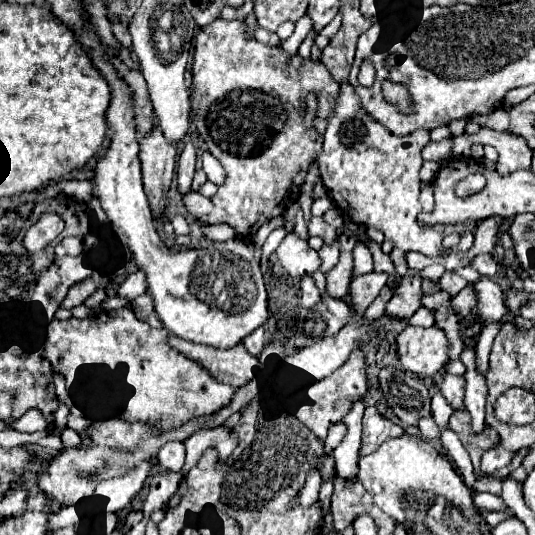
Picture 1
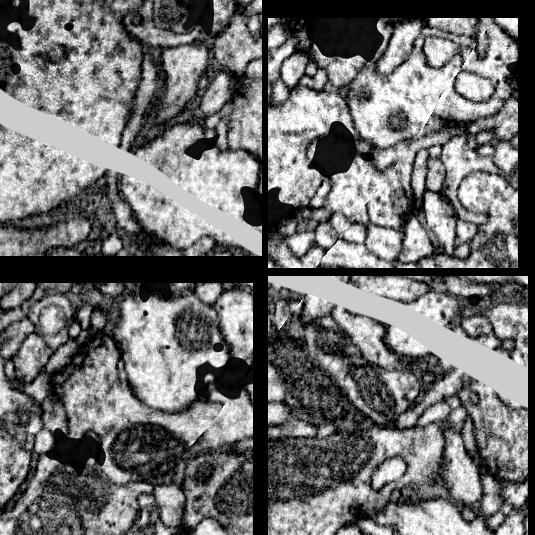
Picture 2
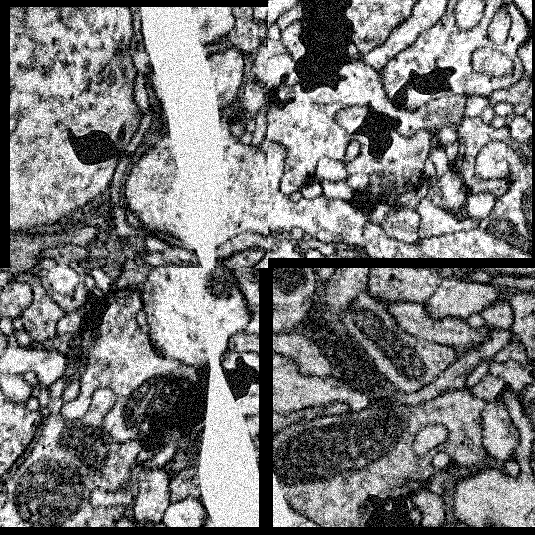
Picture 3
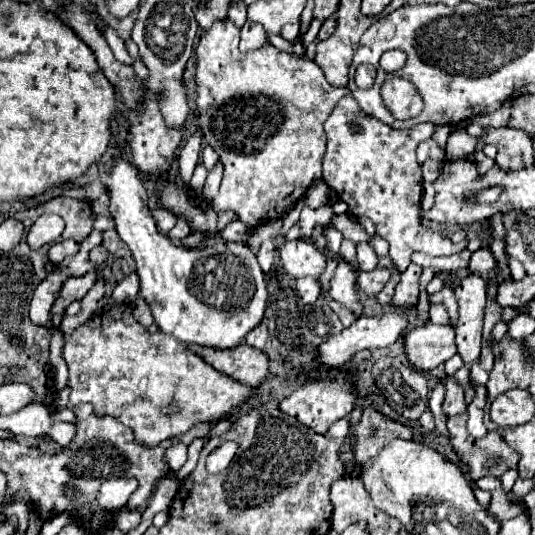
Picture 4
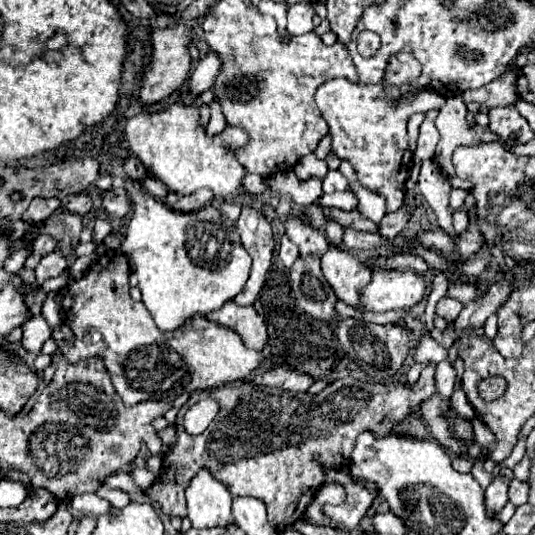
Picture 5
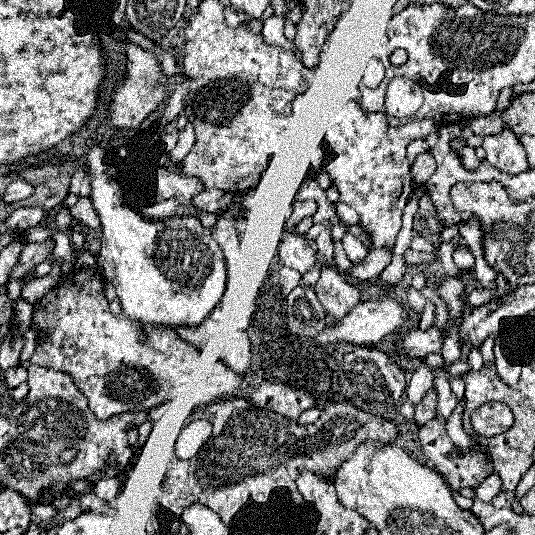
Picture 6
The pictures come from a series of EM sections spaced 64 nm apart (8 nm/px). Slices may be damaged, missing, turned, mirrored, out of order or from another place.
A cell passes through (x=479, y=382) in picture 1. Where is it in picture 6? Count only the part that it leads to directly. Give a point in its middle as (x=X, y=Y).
(x=456, y=434)

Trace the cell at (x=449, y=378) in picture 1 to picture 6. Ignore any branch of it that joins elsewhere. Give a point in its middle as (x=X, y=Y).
(x=426, y=411)

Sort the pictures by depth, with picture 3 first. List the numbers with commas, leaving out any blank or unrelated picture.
3, 2, 5, 6, 4, 1

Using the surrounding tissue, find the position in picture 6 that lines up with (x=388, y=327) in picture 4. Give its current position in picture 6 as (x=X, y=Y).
(x=369, y=323)

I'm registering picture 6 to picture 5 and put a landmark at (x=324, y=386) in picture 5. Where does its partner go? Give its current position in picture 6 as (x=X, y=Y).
(x=316, y=412)

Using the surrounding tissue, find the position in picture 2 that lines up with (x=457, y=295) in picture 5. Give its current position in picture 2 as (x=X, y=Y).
(x=477, y=317)

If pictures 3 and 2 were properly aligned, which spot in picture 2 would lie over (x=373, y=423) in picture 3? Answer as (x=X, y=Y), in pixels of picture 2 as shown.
(x=333, y=450)

